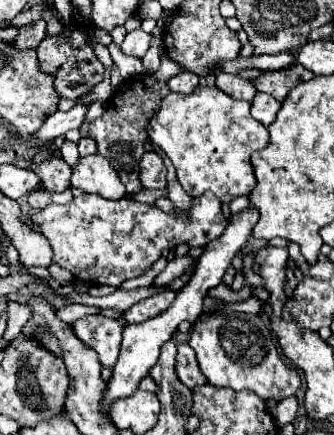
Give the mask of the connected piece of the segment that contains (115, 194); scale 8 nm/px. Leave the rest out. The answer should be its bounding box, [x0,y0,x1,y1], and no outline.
[71,154,125,200]

